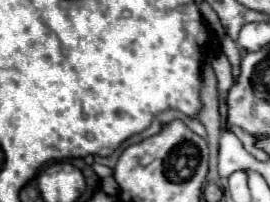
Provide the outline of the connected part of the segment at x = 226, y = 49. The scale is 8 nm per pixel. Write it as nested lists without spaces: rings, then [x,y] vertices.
[[[226,36],[222,40],[222,50],[227,55],[232,67],[232,75],[237,79],[240,74],[240,59],[242,49],[239,47],[237,41],[233,41],[230,37]]]

